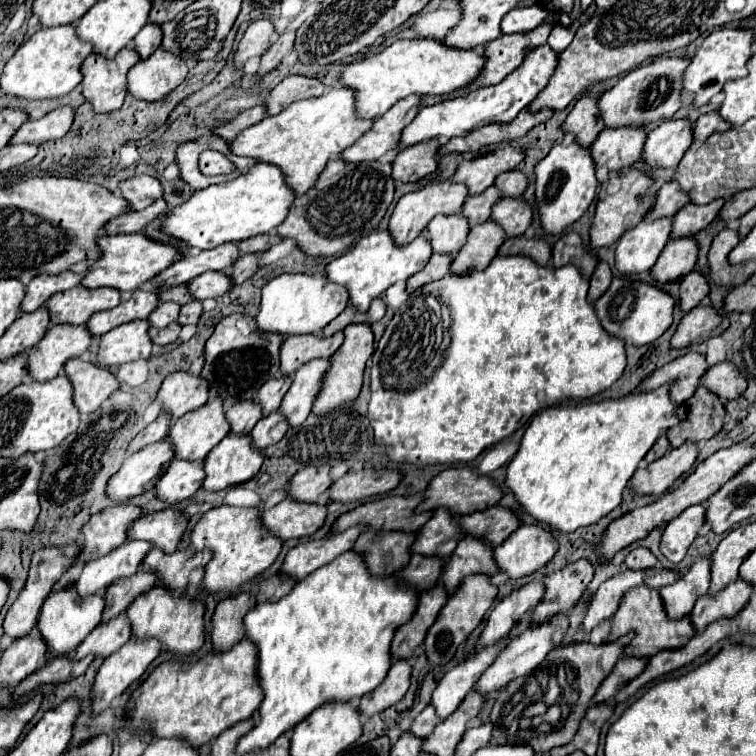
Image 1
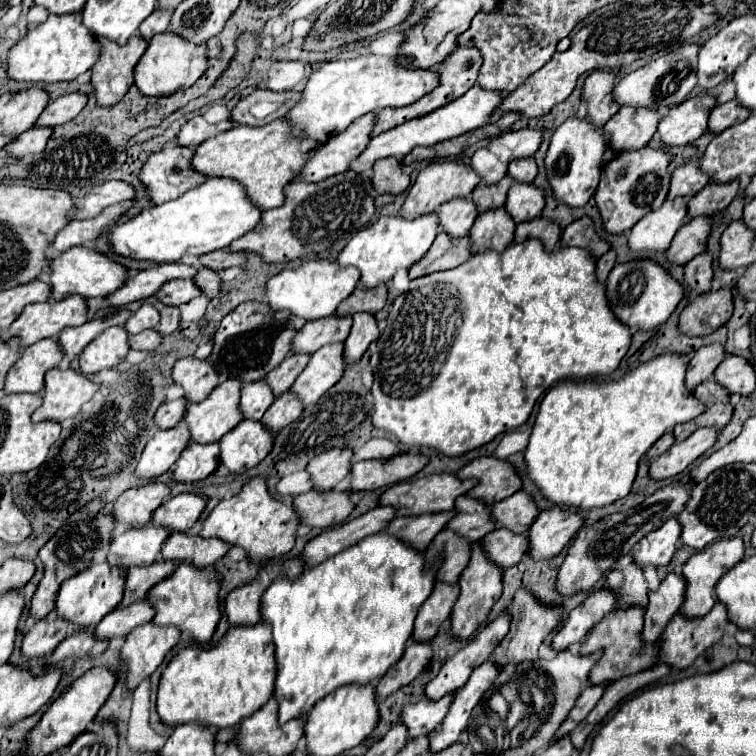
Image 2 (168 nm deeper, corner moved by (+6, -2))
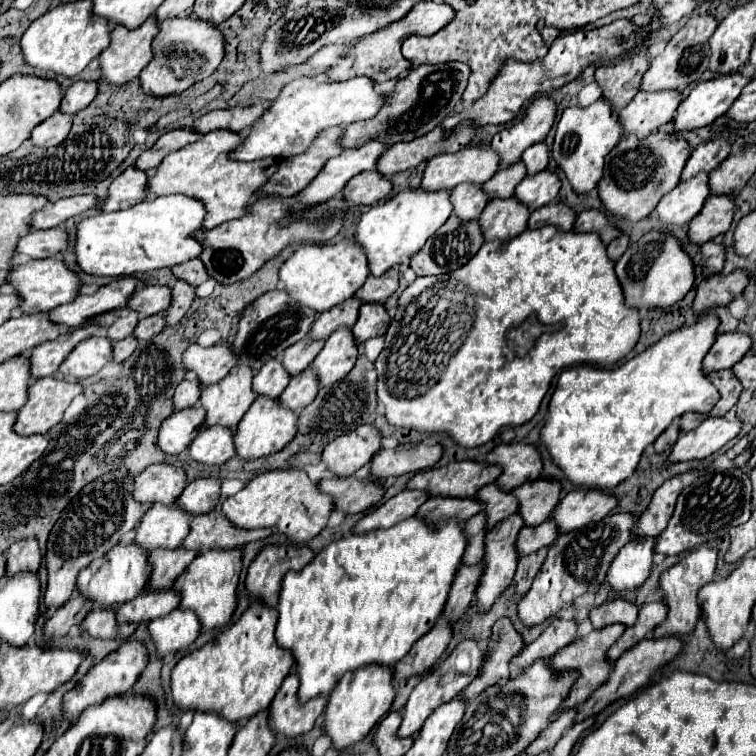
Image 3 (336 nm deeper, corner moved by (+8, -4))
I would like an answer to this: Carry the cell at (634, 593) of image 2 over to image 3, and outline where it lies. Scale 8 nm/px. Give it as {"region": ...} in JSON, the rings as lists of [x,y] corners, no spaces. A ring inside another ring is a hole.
{"region":[[[610,601],[610,603],[604,603],[596,609],[592,609],[588,619],[594,629],[604,629],[614,623],[622,623],[622,625],[630,627],[630,625],[634,625],[636,617],[638,617],[638,609],[632,603]]]}

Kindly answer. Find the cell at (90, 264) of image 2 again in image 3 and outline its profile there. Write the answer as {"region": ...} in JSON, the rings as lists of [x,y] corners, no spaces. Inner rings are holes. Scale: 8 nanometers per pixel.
{"region":[[[52,257],[44,259],[44,261],[36,259],[36,261],[28,261],[24,265],[12,267],[10,273],[8,273],[8,277],[6,277],[6,283],[12,285],[14,291],[18,293],[18,297],[22,299],[18,307],[26,315],[48,313],[52,307],[70,303],[78,295],[78,287],[80,287],[80,281],[78,281],[76,273],[68,271],[62,261],[52,259]]]}

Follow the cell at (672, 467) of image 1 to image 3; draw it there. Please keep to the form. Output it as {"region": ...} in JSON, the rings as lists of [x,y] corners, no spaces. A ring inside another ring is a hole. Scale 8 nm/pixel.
{"region":[[[708,417],[700,427],[680,433],[668,461],[702,461],[734,439],[740,429],[742,421],[738,417],[734,421],[728,421],[726,417]]]}

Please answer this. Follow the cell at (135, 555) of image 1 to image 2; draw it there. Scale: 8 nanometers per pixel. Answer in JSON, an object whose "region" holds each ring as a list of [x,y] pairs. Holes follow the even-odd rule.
{"region":[[[144,525],[140,529],[126,529],[112,537],[108,547],[108,565],[112,567],[144,567],[152,565],[158,559],[160,545],[164,545],[168,537],[168,529]]]}

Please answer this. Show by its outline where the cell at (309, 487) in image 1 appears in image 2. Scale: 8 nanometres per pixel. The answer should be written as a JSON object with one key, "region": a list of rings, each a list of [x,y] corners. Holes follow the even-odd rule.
{"region":[[[330,449],[328,453],[314,457],[306,467],[314,485],[312,489],[320,493],[332,489],[338,481],[342,481],[350,473],[350,459],[352,459],[350,449]]]}

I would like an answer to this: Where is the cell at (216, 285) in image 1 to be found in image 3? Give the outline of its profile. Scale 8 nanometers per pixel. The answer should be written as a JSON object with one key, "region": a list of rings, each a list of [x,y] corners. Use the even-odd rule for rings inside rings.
{"region":[[[144,285],[130,295],[126,309],[138,313],[140,317],[150,317],[150,315],[162,313],[168,305],[170,305],[170,289],[168,287]]]}

